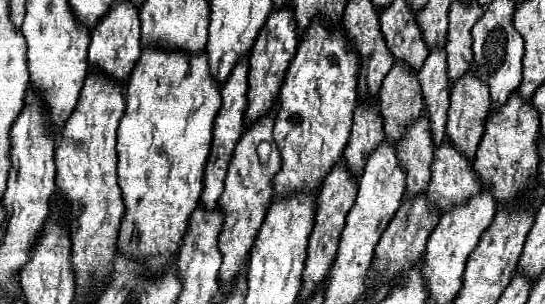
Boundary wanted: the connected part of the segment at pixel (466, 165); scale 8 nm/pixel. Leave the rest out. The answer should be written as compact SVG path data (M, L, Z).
M448 138L436 146L434 168L430 170L430 204L438 206L442 212L446 212L450 204L458 204L458 200L466 200L466 196L472 196L482 188L480 176L474 170L474 162L458 152L458 148Z

